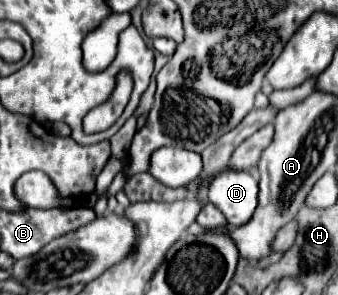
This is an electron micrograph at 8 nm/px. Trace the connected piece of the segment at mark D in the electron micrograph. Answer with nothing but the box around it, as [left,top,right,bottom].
[209,172,257,226]

